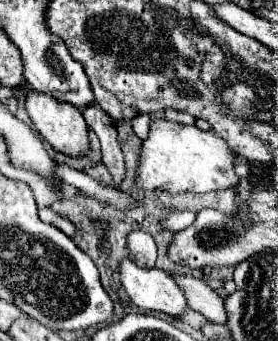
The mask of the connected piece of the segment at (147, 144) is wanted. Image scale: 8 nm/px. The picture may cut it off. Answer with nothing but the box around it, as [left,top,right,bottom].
[136,119,238,193]

